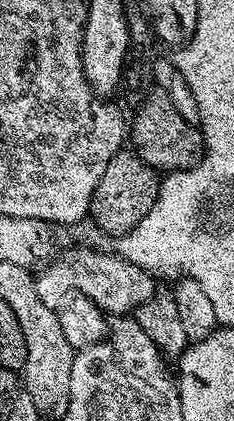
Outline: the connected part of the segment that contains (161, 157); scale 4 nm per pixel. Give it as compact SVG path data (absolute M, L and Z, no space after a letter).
M154 85L146 93L141 106L131 118L131 146L148 166L158 172L189 170L198 166L205 155L205 141L196 125L189 126L187 119L181 115L179 107L173 103L173 98L163 87Z

